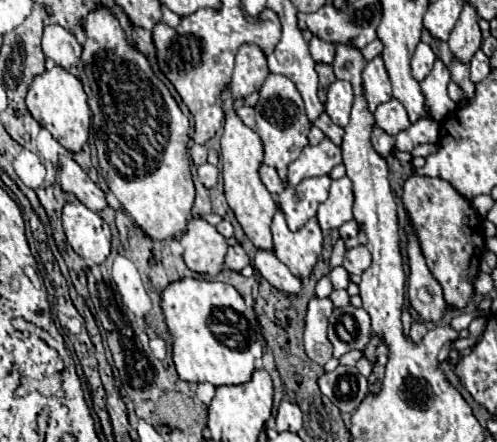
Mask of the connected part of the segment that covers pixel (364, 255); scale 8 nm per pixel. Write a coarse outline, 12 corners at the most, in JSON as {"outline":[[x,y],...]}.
{"outline":[[365,245],[347,249],[343,267],[361,275],[371,257]]}

